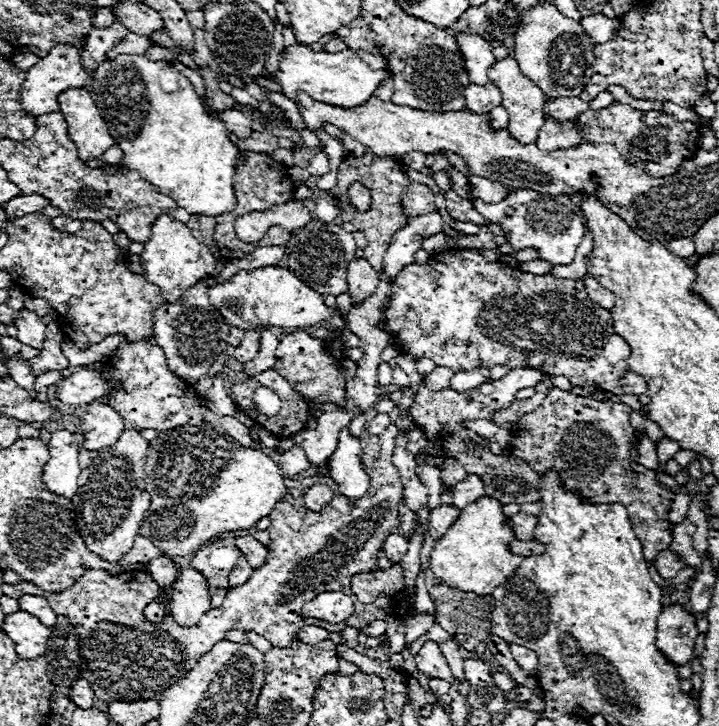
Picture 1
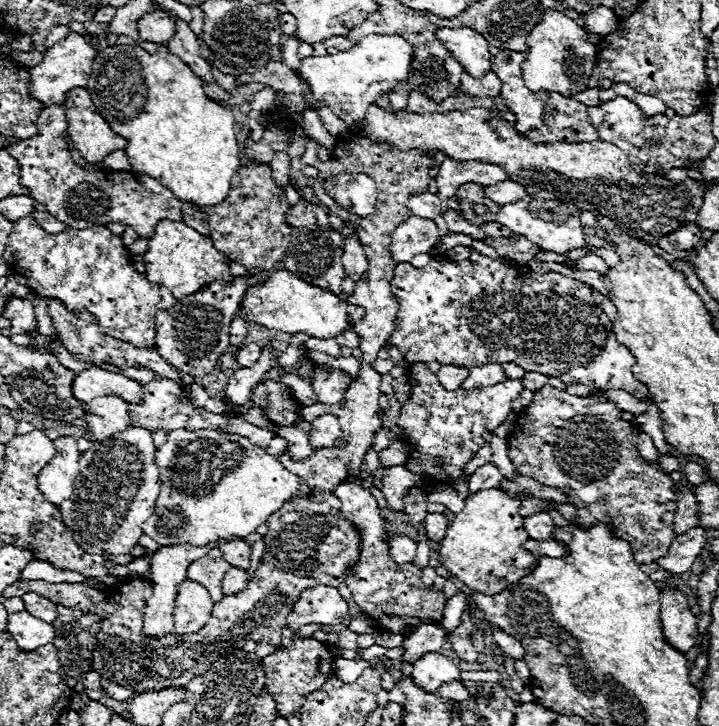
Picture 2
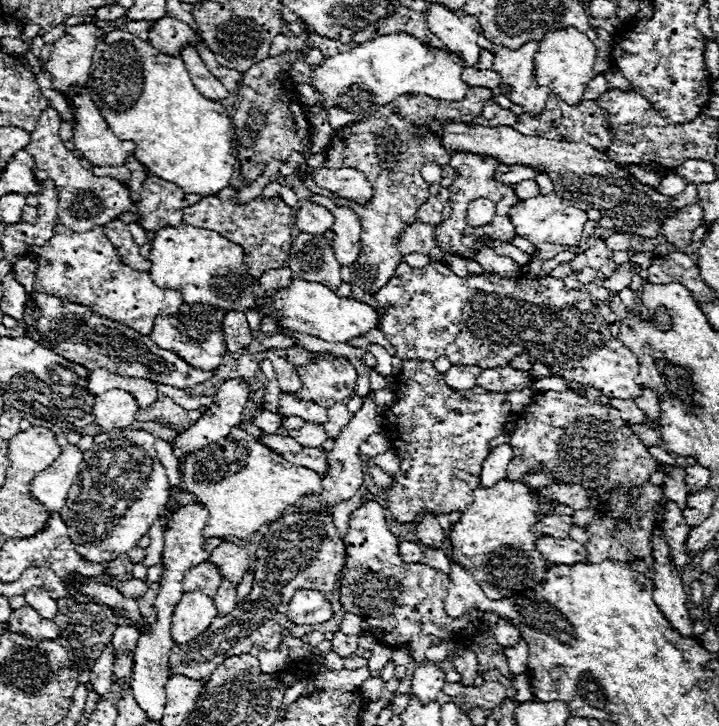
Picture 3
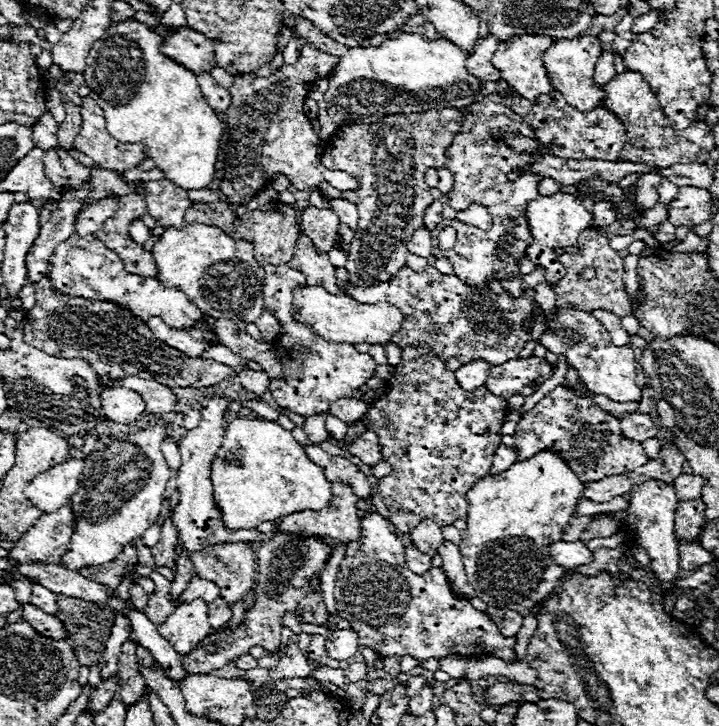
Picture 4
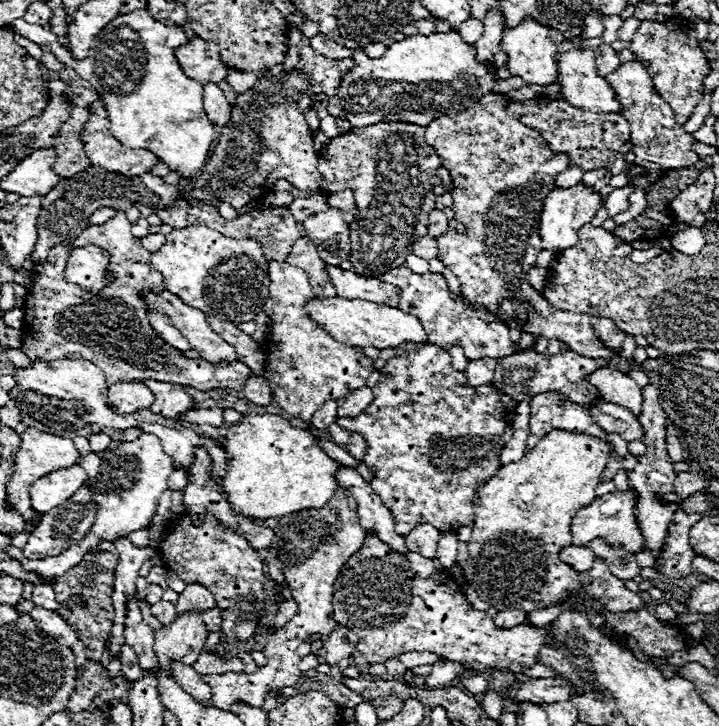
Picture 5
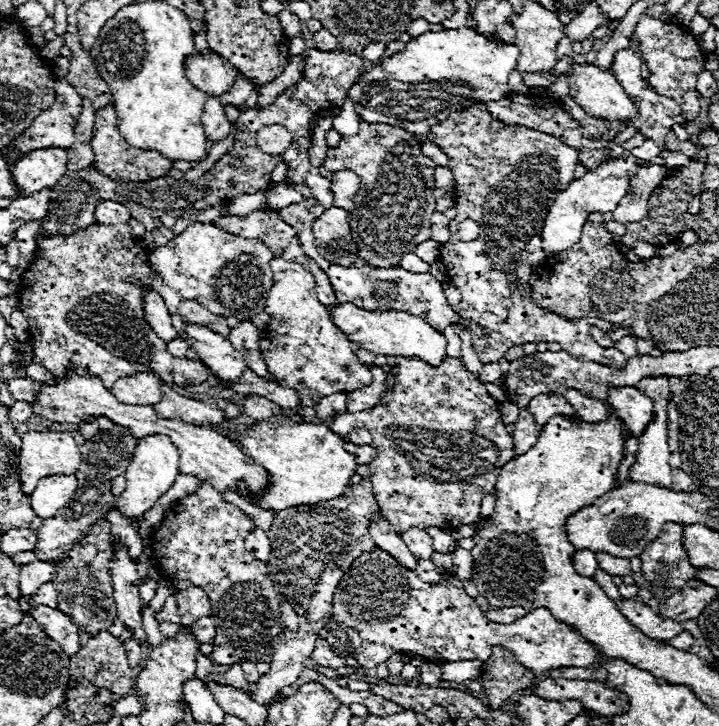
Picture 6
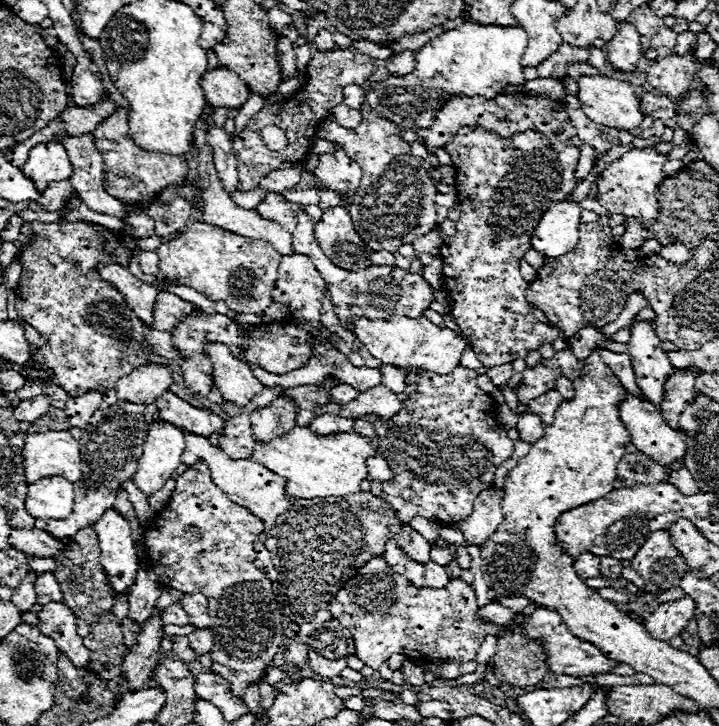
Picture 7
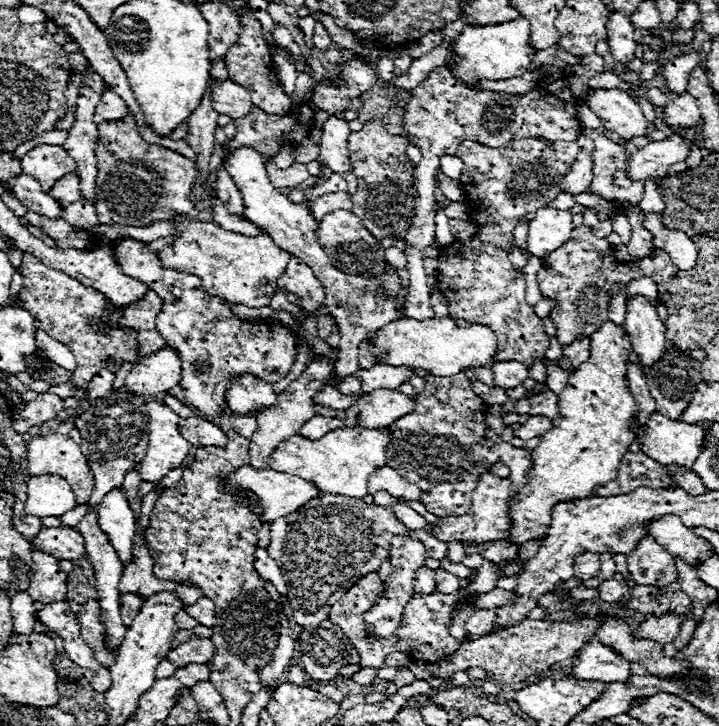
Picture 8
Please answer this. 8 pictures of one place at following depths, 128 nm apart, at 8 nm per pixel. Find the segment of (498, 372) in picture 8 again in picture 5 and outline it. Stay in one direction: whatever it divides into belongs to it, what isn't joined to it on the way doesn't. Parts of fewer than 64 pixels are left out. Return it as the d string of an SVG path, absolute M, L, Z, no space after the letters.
M484 358L484 360L470 360L468 362L468 384L480 386L480 384L490 384L494 376L496 360Z

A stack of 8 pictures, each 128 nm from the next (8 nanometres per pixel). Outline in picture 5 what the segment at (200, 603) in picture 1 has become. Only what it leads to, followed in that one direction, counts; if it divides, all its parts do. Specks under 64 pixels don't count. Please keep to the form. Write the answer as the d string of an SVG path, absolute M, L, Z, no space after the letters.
M198 612L180 614L172 624L160 628L154 638L154 652L162 670L170 672L170 662L194 664L198 654L204 650L206 628Z

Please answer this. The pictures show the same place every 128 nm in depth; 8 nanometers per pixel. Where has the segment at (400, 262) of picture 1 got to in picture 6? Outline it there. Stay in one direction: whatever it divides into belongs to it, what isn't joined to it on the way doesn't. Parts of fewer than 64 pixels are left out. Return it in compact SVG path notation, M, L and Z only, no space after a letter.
M426 240L426 242L422 242L422 244L418 244L418 246L414 248L414 254L416 254L420 260L432 264L432 262L436 262L436 260L440 258L440 246L442 246L442 244L438 244L438 242L434 242L434 240Z

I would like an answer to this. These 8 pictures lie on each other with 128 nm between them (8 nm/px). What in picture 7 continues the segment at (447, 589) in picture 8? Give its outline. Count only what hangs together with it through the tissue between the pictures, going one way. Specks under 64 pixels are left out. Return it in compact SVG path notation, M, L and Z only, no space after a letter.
M434 562L426 564L426 584L430 588L446 588L446 584L450 582L446 570Z

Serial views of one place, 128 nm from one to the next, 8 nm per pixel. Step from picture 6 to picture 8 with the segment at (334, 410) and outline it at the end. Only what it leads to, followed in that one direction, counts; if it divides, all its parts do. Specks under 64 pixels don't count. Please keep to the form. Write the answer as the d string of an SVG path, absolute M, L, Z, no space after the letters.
M354 374L352 376L348 376L342 384L338 384L336 386L340 392L344 392L344 394L348 394L348 396L358 396L358 394L362 394L362 382L360 382L360 378L356 378Z

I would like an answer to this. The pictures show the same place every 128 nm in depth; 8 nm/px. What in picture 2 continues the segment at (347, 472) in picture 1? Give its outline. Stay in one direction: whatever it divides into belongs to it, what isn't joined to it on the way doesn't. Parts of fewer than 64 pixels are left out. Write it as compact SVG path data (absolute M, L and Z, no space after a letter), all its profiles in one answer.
M362 480L340 484L334 490L334 496L342 504L342 516L360 532L360 558L346 576L346 586L352 592L352 600L358 604L360 612L370 616L376 626L390 634L410 634L422 624L440 624L444 618L446 594L436 592L432 586L426 588L422 582L422 568L414 566L412 562L392 562L390 546L384 540L386 528L378 502L368 490L362 490Z

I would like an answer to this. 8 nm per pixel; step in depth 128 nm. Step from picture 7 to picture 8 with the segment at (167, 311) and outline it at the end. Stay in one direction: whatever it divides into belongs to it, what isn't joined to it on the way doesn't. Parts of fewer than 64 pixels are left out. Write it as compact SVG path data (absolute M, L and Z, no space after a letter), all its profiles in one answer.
M148 290L144 294L144 298L140 298L134 304L128 304L124 308L118 308L122 312L120 316L120 326L126 328L134 328L136 332L140 330L154 330L156 328L156 316L162 308L162 300L156 292Z

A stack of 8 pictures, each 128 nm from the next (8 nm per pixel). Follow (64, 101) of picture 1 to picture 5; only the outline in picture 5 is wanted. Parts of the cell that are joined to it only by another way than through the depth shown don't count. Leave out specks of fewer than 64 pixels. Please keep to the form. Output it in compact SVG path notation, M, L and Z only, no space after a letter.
M96 100L96 104L92 104L90 112L92 112L92 116L90 116L88 124L84 126L82 140L84 140L84 146L88 148L88 158L92 160L94 166L100 166L100 168L104 168L108 172L116 172L116 174L124 174L124 176L142 176L142 174L152 170L152 166L158 162L158 158L150 150L128 148L128 146L120 144L110 134L110 120L108 120L108 112L106 112L102 100Z

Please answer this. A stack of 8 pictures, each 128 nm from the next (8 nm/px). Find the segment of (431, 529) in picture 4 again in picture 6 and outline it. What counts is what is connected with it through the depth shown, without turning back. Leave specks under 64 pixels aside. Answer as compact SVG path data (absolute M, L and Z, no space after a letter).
M410 528L410 530L406 530L406 532L402 532L400 534L402 536L402 540L408 544L408 548L410 548L410 552L418 558L418 560L428 560L430 556L432 556L432 540L430 540L430 536L424 532L424 530L420 530L420 528Z

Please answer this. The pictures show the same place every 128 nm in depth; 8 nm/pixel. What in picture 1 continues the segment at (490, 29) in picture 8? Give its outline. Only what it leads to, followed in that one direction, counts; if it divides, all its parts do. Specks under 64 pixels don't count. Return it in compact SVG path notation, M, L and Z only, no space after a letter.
M308 46L286 48L280 60L280 74L276 82L284 88L286 96L296 94L298 90L308 92L314 100L332 104L338 108L356 108L370 100L382 80L390 78L390 68L384 56L378 52L366 50L342 50L336 54L330 52L312 52Z

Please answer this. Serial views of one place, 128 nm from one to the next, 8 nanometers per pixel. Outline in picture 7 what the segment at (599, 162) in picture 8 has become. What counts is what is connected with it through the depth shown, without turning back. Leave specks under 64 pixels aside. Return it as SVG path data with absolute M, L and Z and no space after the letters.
M566 96L564 98L564 106L568 108L568 116L572 116L572 124L576 124L578 136L580 140L584 140L588 146L594 148L596 156L606 154L610 148L620 146L622 142L618 140L618 130L616 128L608 128L602 124L592 122L580 108L580 102L576 96Z

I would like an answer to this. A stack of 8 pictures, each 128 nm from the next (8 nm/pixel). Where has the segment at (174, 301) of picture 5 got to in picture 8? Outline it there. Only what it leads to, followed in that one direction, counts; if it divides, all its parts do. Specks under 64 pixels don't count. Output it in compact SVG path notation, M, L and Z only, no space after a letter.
M246 374L238 382L230 382L226 400L232 412L240 416L248 416L272 408L278 402L278 394L272 390L272 384Z

